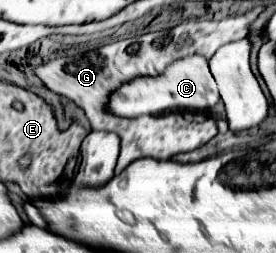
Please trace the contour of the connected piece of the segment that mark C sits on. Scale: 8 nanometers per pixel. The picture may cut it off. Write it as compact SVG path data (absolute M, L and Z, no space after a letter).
M189 55L173 61L161 75L155 77L135 77L123 83L111 95L111 111L119 117L139 117L139 115L159 115L173 109L211 109L219 101L219 91L215 79L209 71L209 59L203 55Z

